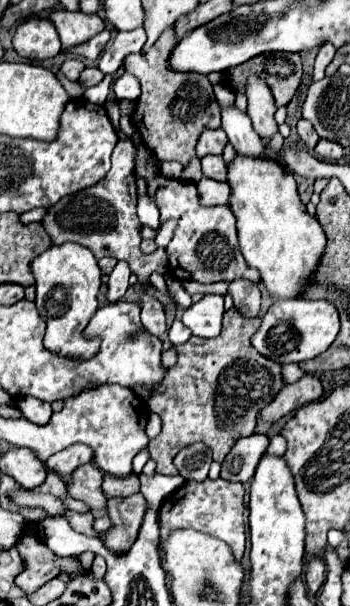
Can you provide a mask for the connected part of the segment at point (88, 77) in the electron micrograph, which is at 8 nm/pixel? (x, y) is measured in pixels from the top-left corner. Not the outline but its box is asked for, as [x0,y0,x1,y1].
[79,68,103,90]

